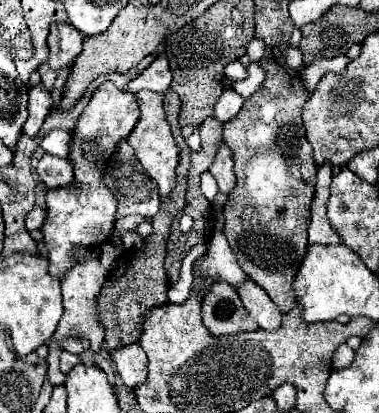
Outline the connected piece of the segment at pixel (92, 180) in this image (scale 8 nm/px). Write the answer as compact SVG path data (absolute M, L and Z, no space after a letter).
M112 82L100 84L80 114L76 128L72 130L70 154L68 160L74 164L74 182L68 188L54 188L46 192L46 222L42 226L44 242L50 252L50 268L48 272L56 278L62 278L74 264L76 248L100 248L110 242L110 234L114 232L114 214L116 214L116 198L104 184L102 176L106 172L110 156L118 150L120 140L128 138L132 128L140 118L136 96L128 90L118 90Z

